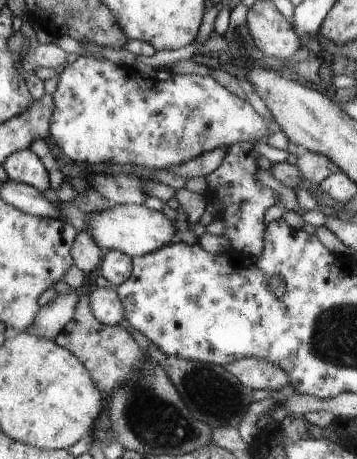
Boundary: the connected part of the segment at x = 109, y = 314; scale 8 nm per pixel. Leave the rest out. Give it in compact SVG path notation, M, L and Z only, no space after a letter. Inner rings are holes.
M108 286L89 292L90 309L98 321L108 326L120 326L120 321L125 320L125 303L118 297L117 290Z

